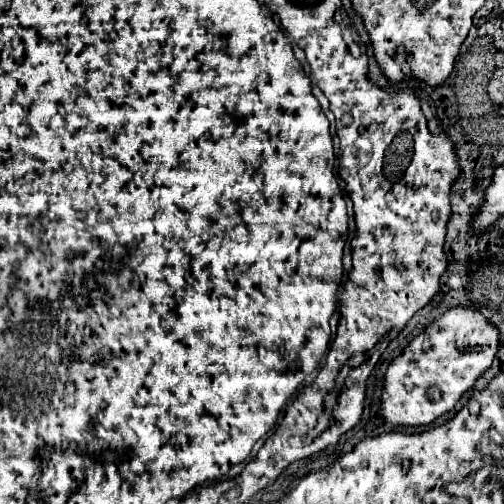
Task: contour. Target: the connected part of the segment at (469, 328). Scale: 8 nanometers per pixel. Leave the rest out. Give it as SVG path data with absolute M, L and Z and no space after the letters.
M448 308L388 364L380 394L384 422L394 426L432 424L438 416L452 410L460 396L474 386L476 378L492 366L498 348L500 330L480 310Z

